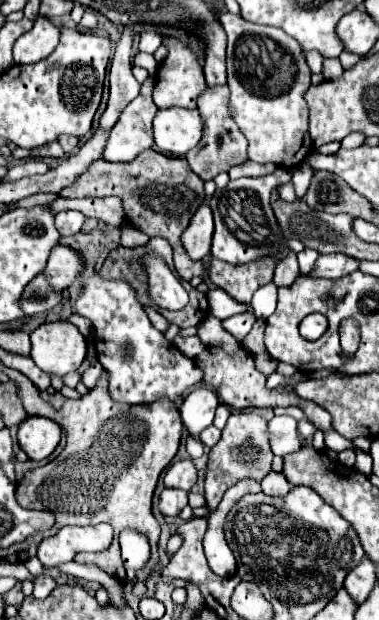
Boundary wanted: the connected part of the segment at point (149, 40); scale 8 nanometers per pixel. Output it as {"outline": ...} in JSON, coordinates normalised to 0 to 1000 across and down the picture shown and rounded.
{"outline":[[[406,48],[369,52],[369,81],[375,81],[375,84],[406,87],[422,71],[427,71],[427,58],[422,58],[417,52],[406,52]]]}

